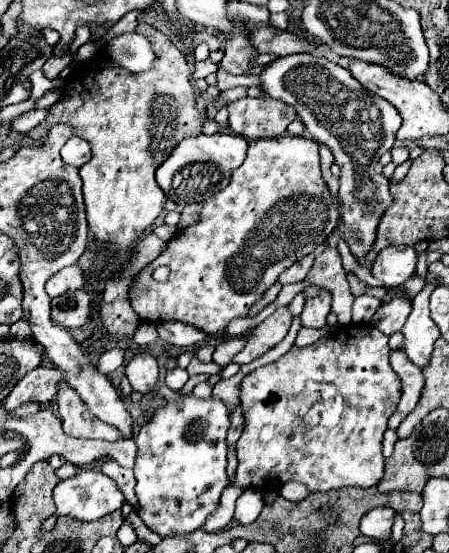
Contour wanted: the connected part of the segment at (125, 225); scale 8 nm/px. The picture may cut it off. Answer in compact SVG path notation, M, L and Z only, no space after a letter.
M139 22L137 32L151 42L151 48L155 52L155 62L149 72L131 74L109 58L99 58L97 64L93 62L79 64L79 68L73 68L73 72L65 80L67 88L63 96L53 106L49 106L47 118L29 134L25 134L29 142L39 142L47 138L49 130L55 124L67 124L73 128L75 136L91 142L93 156L87 164L79 168L83 180L83 198L87 206L87 222L95 240L119 246L121 262L125 262L131 256L137 238L153 224L153 220L163 210L165 194L157 186L155 170L159 168L159 164L165 162L165 158L169 158L169 152L173 152L173 148L181 140L201 134L201 126L207 120L207 114L197 110L195 106L195 90L191 86L187 60L181 54L181 50L163 32L149 26L147 22Z

